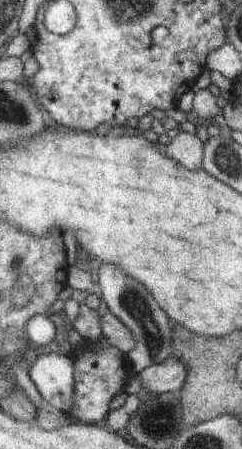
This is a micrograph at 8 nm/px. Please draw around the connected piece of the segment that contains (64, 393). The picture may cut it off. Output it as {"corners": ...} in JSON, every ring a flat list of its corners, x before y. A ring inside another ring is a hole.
{"corners":[[56,346,40,350,29,376,46,403,68,414,75,397,72,356,61,355]]}

